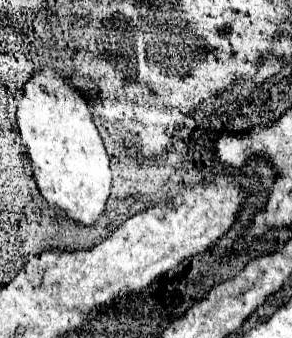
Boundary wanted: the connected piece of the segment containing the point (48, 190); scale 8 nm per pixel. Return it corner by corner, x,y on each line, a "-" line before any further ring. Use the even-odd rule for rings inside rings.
47,66
25,84
25,96
17,106
17,124
43,200
53,208
65,210
81,226
95,224
109,198
111,168
81,92
71,88
59,72

